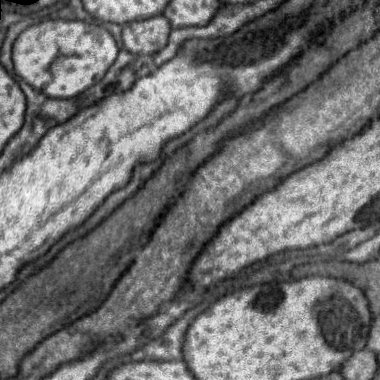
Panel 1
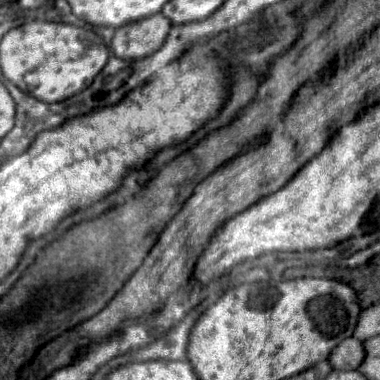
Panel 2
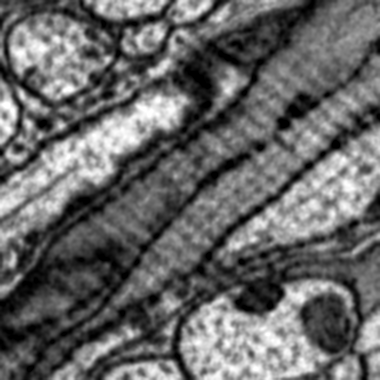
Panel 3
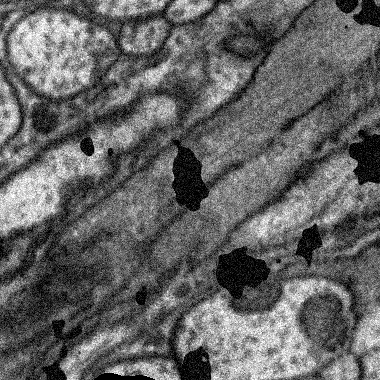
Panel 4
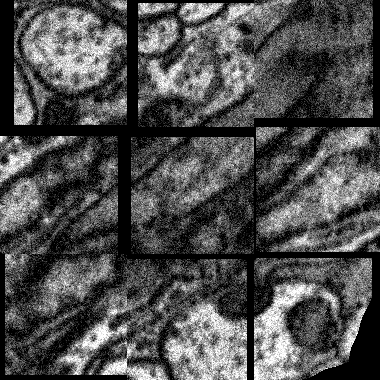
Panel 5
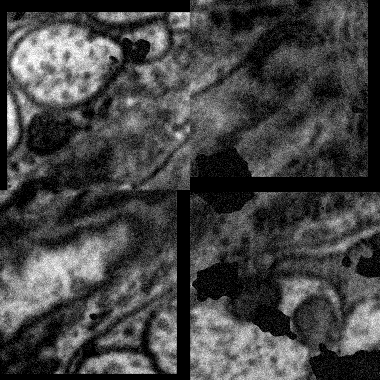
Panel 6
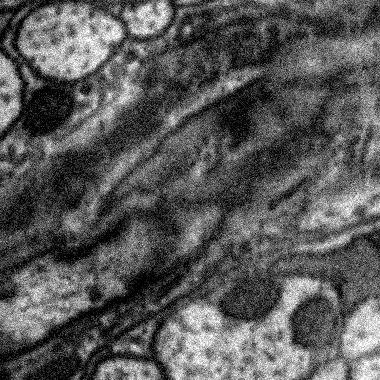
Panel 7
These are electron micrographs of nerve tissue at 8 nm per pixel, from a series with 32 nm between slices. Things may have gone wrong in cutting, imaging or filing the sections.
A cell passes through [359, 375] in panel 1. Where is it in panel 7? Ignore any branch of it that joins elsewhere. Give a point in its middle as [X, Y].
[335, 376]

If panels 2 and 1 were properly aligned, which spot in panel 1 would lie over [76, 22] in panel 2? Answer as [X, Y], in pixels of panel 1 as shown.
[88, 17]

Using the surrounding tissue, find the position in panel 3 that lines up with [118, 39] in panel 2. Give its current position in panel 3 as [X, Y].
[126, 39]

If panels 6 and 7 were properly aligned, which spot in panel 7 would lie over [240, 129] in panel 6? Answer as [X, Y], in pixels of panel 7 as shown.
[248, 148]

